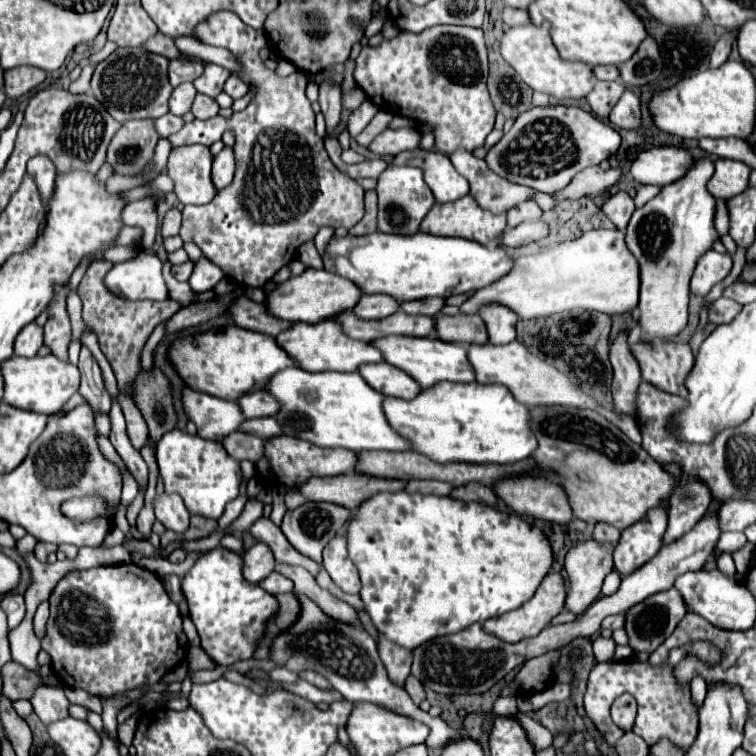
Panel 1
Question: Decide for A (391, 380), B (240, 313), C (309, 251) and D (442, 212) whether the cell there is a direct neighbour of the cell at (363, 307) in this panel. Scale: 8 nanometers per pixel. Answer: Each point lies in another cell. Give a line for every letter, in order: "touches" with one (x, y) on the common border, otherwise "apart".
A: apart
B: apart
C: apart
D: apart

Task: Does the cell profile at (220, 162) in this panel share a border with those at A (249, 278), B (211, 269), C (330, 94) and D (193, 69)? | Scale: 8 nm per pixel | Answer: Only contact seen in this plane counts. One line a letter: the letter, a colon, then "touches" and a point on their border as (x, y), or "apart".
A: touches (234, 172)
B: apart
C: apart
D: apart

